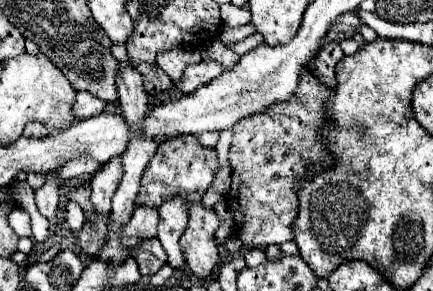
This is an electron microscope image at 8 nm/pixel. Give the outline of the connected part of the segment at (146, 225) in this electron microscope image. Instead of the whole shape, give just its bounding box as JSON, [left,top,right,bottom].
[124,206,158,244]

